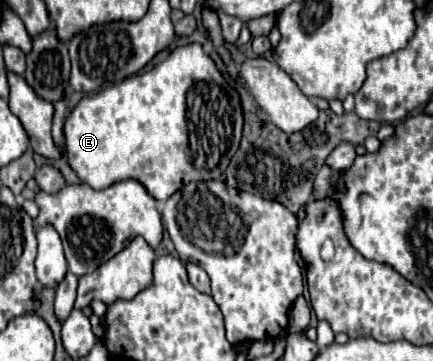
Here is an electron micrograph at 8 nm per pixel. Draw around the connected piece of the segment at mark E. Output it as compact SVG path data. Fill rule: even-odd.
M190 43L170 51L170 55L150 71L130 75L120 85L82 97L64 123L64 155L78 179L92 189L106 189L118 181L134 179L144 185L150 197L166 201L188 181L218 179L228 167L232 153L236 153L240 137L242 109L238 93L230 89L214 61L202 51L202 45Z

